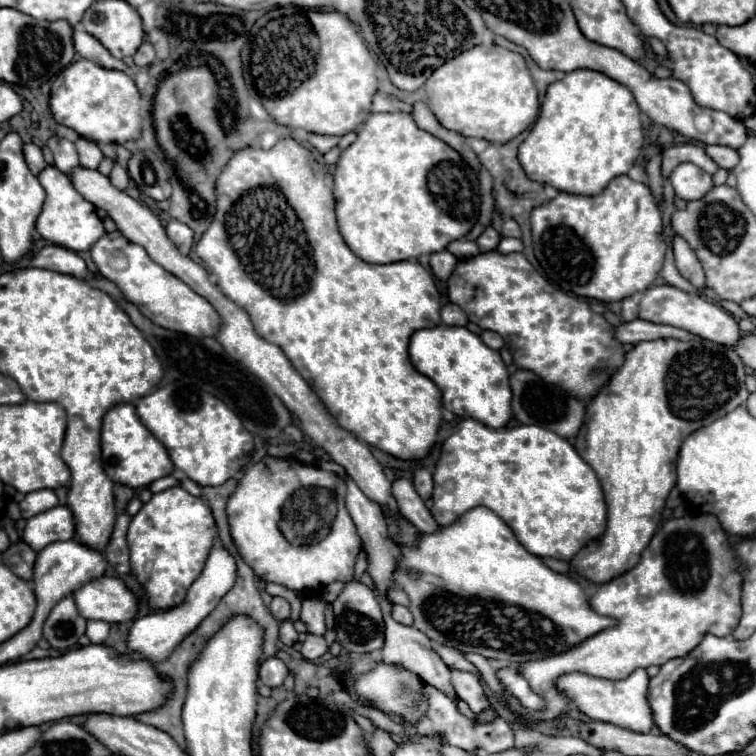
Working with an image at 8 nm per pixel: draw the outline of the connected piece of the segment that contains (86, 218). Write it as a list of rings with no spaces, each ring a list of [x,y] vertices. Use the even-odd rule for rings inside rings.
[[[46,165],[46,169],[38,175],[38,181],[42,183],[44,191],[46,191],[46,201],[42,207],[42,213],[36,221],[36,231],[50,243],[66,247],[70,251],[90,251],[94,247],[94,243],[98,239],[102,239],[106,235],[102,219],[96,215],[96,207],[86,201],[76,187],[72,185],[70,177],[60,173],[54,165]]]

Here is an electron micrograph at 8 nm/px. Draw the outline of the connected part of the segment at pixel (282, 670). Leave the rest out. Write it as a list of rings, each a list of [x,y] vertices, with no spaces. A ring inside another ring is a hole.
[[[276,657],[266,659],[266,661],[262,661],[262,665],[260,665],[260,681],[262,681],[264,685],[272,687],[272,689],[274,689],[274,687],[280,687],[280,685],[284,683],[286,675],[288,675],[286,665],[284,665],[280,659],[276,659]]]

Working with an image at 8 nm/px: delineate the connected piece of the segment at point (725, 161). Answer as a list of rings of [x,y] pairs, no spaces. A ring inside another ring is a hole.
[[[710,145],[710,147],[706,147],[706,155],[708,155],[718,167],[724,167],[724,169],[728,169],[728,171],[738,163],[738,151],[736,151],[736,149],[730,149],[730,147]]]

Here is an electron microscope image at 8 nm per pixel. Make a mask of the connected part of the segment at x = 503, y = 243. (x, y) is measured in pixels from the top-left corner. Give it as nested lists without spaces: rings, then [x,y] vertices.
[[[502,237],[500,243],[498,243],[498,247],[496,247],[496,251],[502,253],[502,255],[508,255],[508,253],[520,253],[520,251],[524,251],[524,245],[522,245],[520,239],[508,239],[508,237]]]

